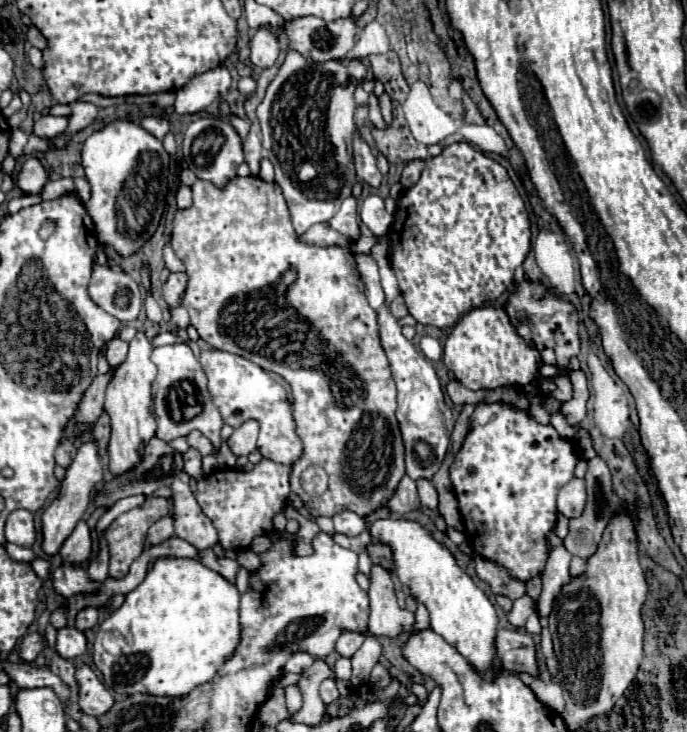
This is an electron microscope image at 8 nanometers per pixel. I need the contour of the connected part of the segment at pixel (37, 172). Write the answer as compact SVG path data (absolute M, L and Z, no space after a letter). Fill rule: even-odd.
M27 158L17 176L17 186L23 194L41 194L45 184L49 182L49 172L37 158Z

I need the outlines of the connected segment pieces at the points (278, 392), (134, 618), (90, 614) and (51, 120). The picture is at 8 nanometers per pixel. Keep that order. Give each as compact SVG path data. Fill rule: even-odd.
M209 348L201 352L199 362L207 374L209 392L211 392L213 404L221 412L223 422L237 428L241 426L241 422L249 418L259 420L261 430L259 430L257 450L263 454L263 458L291 466L301 456L303 450L301 450L301 440L295 434L291 402L287 400L287 392L283 390L283 386L277 384L261 366L231 352Z
M159 558L147 572L145 580L125 596L121 608L117 608L97 630L93 644L93 662L103 674L103 684L115 694L151 694L179 698L189 694L195 686L209 682L217 674L221 662L229 658L239 642L239 592L233 584L225 582L217 572L209 570L191 558ZM105 634L117 634L123 638L123 648L111 654L103 646Z
M85 606L85 608L77 614L77 618L75 618L75 628L81 630L81 632L95 628L97 616L99 616L99 610L97 610L95 606Z
M41 116L35 124L33 124L33 134L39 138L53 138L61 132L67 130L67 116L55 118L55 116Z

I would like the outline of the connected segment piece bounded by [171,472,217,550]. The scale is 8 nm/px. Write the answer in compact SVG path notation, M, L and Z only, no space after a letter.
M181 472L173 488L173 504L175 504L175 536L187 540L197 550L207 550L217 544L217 530L211 520L201 512L195 496L189 490L189 474Z

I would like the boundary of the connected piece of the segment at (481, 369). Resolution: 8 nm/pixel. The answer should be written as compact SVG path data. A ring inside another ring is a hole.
M473 308L467 312L451 330L443 350L445 366L455 374L455 378L471 388L497 388L497 386L525 386L533 376L539 376L539 360L547 364L555 364L553 350L535 350L527 346L521 338L517 338L513 326L509 324L509 316L503 308Z

